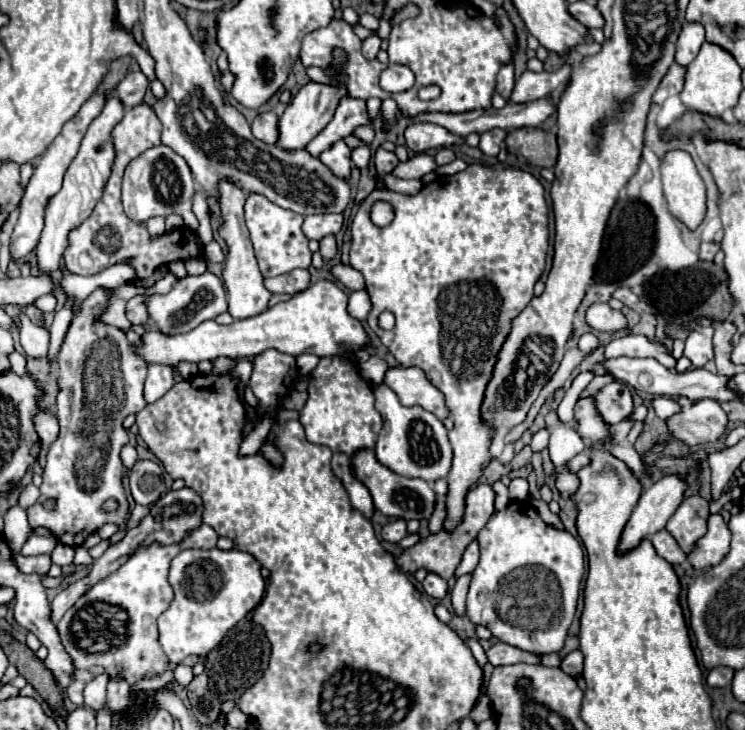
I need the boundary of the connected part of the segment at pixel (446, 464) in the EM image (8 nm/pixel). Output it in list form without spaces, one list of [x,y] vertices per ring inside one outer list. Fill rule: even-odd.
[[[386,384],[376,386],[374,394],[376,410],[384,418],[384,426],[374,448],[378,462],[406,478],[422,478],[426,482],[436,482],[438,478],[448,476],[452,464],[452,446],[448,442],[448,430],[444,428],[444,424],[432,412],[426,412],[420,406],[402,406],[396,392]]]

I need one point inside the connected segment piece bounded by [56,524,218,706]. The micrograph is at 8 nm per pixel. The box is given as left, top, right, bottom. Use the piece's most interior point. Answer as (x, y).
(112, 628)

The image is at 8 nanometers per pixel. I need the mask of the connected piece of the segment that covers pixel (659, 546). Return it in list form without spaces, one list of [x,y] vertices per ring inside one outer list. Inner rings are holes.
[[[666,530],[656,532],[654,536],[650,536],[650,542],[652,542],[656,554],[662,556],[662,558],[664,558],[666,562],[670,562],[672,566],[674,566],[674,564],[684,564],[686,554],[678,548],[678,542],[670,536],[670,532],[666,532]]]

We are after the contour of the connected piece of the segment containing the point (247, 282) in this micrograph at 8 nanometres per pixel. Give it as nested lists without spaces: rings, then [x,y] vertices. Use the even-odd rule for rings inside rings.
[[[220,182],[220,212],[224,218],[224,226],[220,228],[220,236],[226,240],[228,244],[228,256],[226,256],[226,268],[224,268],[224,286],[226,286],[226,300],[228,300],[228,314],[234,320],[242,320],[242,318],[250,318],[256,316],[260,312],[264,312],[268,308],[268,300],[270,300],[270,292],[264,288],[264,278],[258,270],[256,258],[254,258],[254,250],[250,244],[250,234],[248,228],[244,224],[244,192],[240,188],[236,188],[234,184],[228,182]]]

